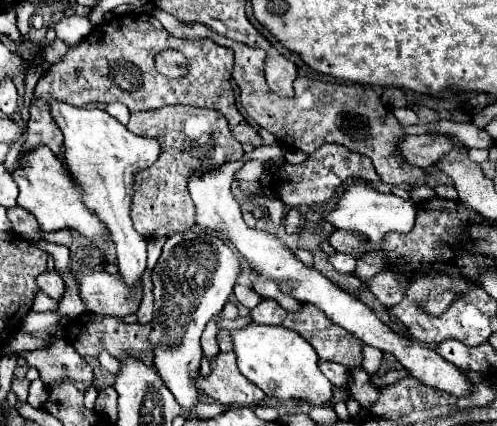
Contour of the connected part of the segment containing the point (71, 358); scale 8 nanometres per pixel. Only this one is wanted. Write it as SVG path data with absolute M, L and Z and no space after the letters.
M64 338L50 340L48 348L24 352L24 360L40 372L44 386L54 386L60 380L72 380L80 392L86 392L92 386L92 368Z

